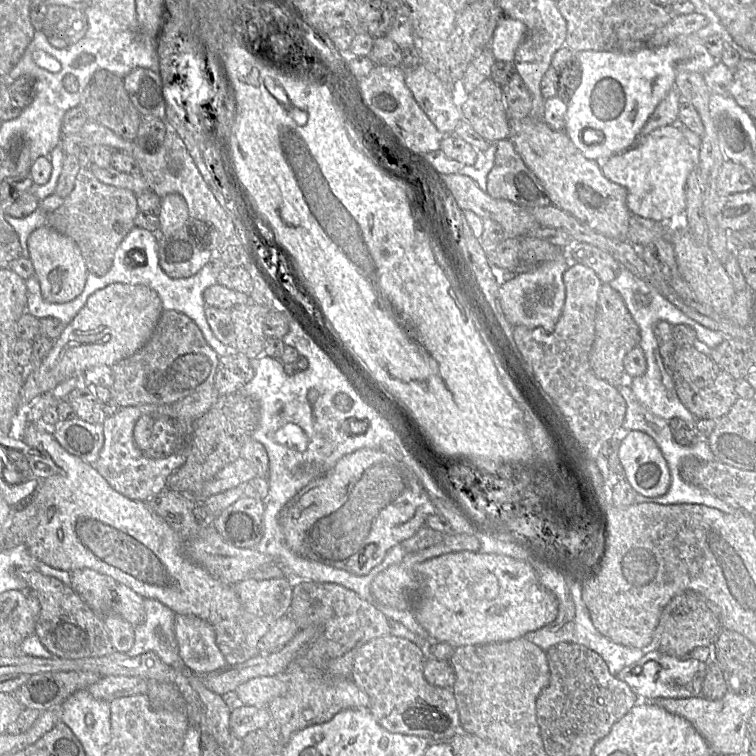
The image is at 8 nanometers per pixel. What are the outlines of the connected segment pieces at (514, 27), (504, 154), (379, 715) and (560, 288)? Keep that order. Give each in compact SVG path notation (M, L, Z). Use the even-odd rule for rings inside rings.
M509 17L501 18L489 45L496 61L512 63L526 32L527 28L523 22Z
M506 138L496 144L495 161L487 176L486 193L523 208L550 205L545 188L516 152L513 143Z
M392 635L370 640L356 654L352 679L368 694L369 711L387 731L418 736L429 743L449 742L460 731L459 712L451 688L433 686L424 678L426 649Z
M561 250L551 261L539 264L533 271L522 273L499 286L502 310L508 322L513 326L528 328L542 327L552 332L560 318L565 301L564 272L570 265L567 250Z

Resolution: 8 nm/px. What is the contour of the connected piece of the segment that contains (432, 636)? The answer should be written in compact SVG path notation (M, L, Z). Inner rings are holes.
M470 551L452 552L428 559L418 564L416 566L416 573L419 577L419 582L416 590L410 593L411 610L416 621L427 631L429 640L433 642L446 642L456 648L459 646L511 641L524 637L527 633L552 623L558 615L558 599L551 590L547 589L539 582L533 567L525 561L509 556Z

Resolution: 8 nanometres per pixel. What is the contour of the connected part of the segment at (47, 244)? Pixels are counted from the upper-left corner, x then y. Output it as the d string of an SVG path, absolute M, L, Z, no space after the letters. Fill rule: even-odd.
M43 225L28 237L29 259L37 277L43 299L51 303L72 301L84 289L88 270L76 242L49 226Z

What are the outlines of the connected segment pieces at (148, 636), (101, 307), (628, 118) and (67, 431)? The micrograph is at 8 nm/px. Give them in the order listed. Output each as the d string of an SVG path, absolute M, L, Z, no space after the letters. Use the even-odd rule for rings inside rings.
M144 598L145 619L134 628L134 644L128 656L155 653L165 664L176 666L180 656L175 637L175 613L161 602Z
M113 283L94 292L66 325L50 352L26 370L21 388L21 406L28 406L39 396L51 393L66 379L81 377L90 367L111 367L133 355L150 339L163 310L157 292L146 285Z
M670 42L661 47L648 47L648 44L645 44L632 53L622 53L618 50L585 50L575 56L581 67L581 83L567 104L564 131L585 158L602 162L629 149L637 142L642 128L657 105L674 88L676 64L681 60L680 45ZM586 129L598 132L600 138L588 140L583 134Z
M79 417L59 420L52 434L67 452L91 465L98 459L104 441L102 423L92 424Z

